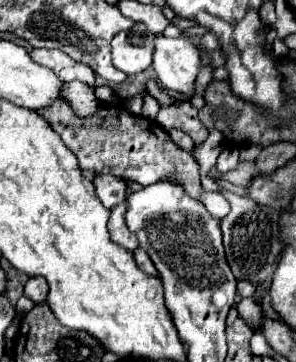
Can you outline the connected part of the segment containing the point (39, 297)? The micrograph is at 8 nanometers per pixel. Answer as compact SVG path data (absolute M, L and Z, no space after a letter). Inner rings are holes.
M42 276L30 278L26 282L26 286L24 286L24 296L28 296L34 304L44 302L46 300L46 292L48 292L48 284L46 284L46 278L42 278Z

